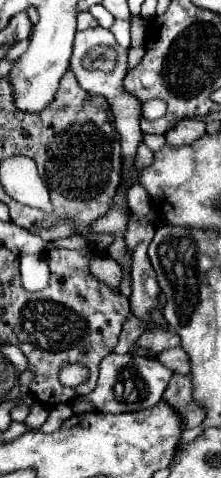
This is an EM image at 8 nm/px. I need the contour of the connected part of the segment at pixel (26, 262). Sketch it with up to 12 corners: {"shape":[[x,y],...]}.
{"shape":[[21,256],[21,280],[29,292],[49,284],[47,258]]}

